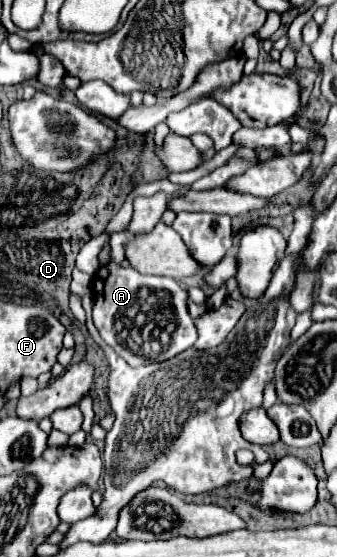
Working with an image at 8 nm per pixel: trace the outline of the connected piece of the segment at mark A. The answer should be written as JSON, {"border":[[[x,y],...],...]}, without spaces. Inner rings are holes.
{"border":[[[103,265],[93,281],[93,323],[103,341],[131,367],[167,361],[197,341],[195,323],[187,311],[187,291],[171,277],[139,275],[133,267]],[[165,329],[165,347],[163,347]]]}

